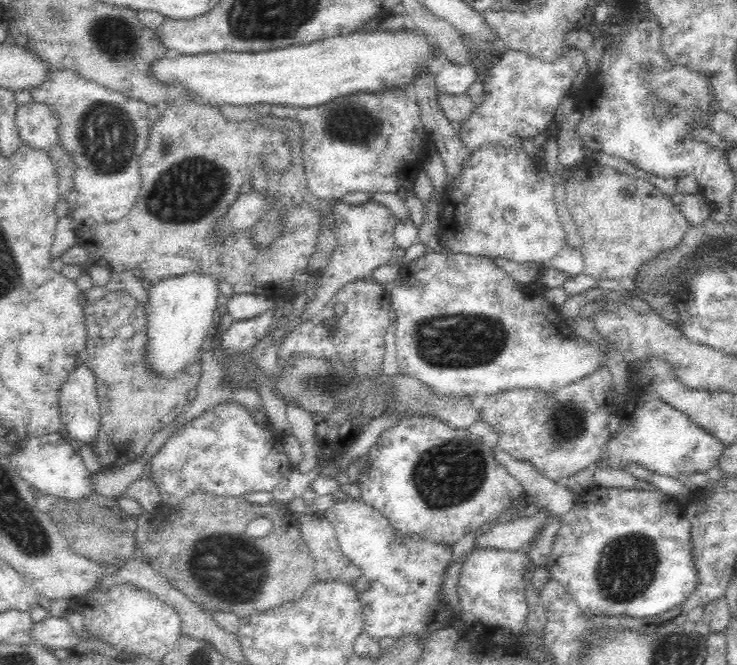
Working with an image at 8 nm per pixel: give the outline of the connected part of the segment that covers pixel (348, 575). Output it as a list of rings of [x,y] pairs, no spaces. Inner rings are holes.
[[[314,509],[296,514],[299,531],[316,560],[316,576],[320,579],[346,579],[354,583],[361,576],[361,568],[340,552],[335,526],[325,514]]]

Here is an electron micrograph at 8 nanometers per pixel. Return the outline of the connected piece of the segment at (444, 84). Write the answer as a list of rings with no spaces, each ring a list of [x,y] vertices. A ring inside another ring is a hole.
[[[441,62],[440,69],[435,74],[435,85],[441,94],[456,96],[467,93],[470,86],[478,79],[475,66],[458,66],[457,64]]]

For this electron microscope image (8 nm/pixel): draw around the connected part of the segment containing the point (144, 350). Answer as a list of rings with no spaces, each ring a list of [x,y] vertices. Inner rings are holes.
[[[126,290],[110,292],[98,300],[92,300],[90,304],[86,304],[86,300],[82,299],[82,306],[87,318],[87,341],[79,358],[84,357],[95,373],[100,409],[99,425],[92,446],[99,454],[102,466],[108,464],[122,466],[126,460],[138,456],[154,433],[167,426],[173,416],[189,402],[187,393],[197,387],[201,378],[201,362],[196,358],[190,364],[182,365],[177,374],[165,374],[164,371],[156,369],[156,365],[152,365],[152,361],[148,359],[152,351],[150,351],[146,308],[142,308],[136,298]],[[113,447],[118,450],[120,456],[116,460],[112,458]]]

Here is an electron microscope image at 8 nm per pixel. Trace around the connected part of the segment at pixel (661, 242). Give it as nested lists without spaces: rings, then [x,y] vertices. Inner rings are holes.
[[[590,156],[568,169],[564,184],[565,205],[580,236],[580,251],[585,261],[583,273],[596,279],[633,279],[651,262],[672,255],[691,225],[684,207],[676,203],[672,195],[656,188],[652,181],[612,168],[612,165],[600,164]]]

